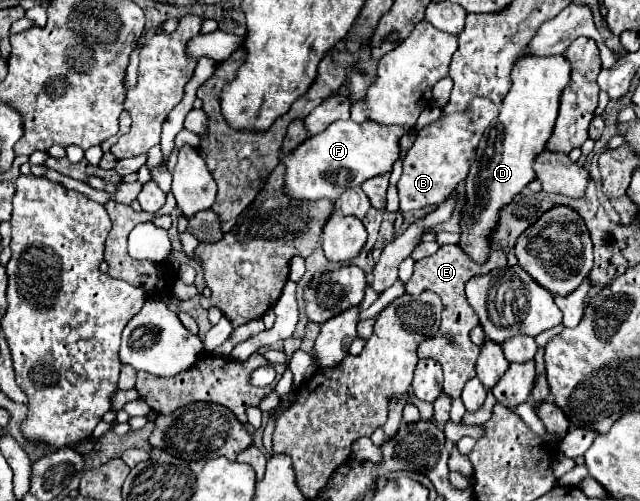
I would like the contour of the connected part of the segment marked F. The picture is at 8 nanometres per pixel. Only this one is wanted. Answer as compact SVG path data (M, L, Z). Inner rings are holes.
M337 120L325 132L307 138L291 152L291 156L285 156L281 152L281 162L287 168L285 190L291 198L331 198L335 202L347 186L359 186L373 176L391 172L393 164L401 156L399 138L403 134L411 134L413 130L415 128L409 126L385 126L377 122L357 124L353 120Z

